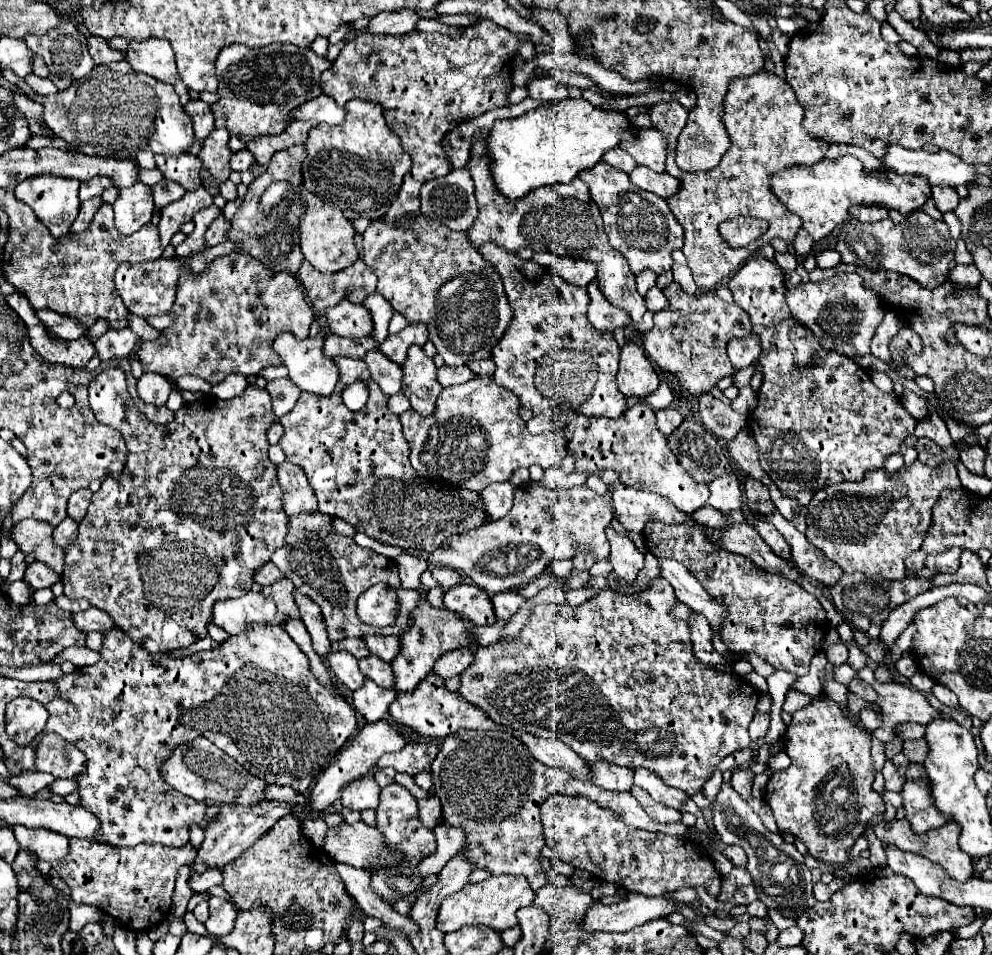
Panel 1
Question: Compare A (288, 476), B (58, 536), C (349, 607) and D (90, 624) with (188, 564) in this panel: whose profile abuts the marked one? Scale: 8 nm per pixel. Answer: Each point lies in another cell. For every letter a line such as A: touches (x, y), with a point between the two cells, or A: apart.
A: touches (282, 493)
B: touches (76, 539)
C: touches (284, 540)
D: touches (105, 613)

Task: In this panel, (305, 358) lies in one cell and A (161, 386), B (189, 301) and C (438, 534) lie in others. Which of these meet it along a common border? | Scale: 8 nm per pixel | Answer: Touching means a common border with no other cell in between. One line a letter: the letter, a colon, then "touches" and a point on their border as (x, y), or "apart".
A: apart
B: touches (281, 334)
C: touches (334, 387)

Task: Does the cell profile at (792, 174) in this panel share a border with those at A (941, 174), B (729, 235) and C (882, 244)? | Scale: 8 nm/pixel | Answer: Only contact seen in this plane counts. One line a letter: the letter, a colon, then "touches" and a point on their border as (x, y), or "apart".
A: touches (910, 175)
B: apart
C: touches (838, 225)

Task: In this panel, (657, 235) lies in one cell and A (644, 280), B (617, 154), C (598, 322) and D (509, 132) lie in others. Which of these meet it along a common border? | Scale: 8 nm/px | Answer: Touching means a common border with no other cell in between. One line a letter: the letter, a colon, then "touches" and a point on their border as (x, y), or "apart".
A: touches (647, 269)
B: touches (615, 167)
C: apart
D: touches (589, 168)

